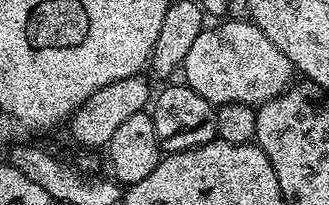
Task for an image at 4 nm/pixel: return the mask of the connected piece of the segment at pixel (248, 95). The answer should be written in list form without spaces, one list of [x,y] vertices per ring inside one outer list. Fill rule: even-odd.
[[[230,18],[223,24],[207,26],[202,29],[200,38],[192,42],[192,50],[188,50],[188,58],[181,66],[186,72],[184,83],[200,98],[209,104],[248,104],[257,106],[265,100],[276,98],[285,92],[296,80],[296,69],[272,41],[264,35],[264,30],[256,26],[249,18]]]

